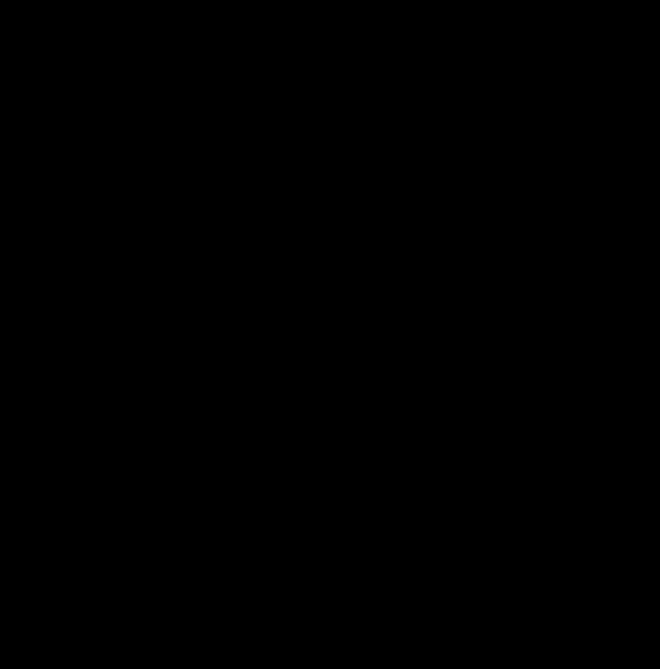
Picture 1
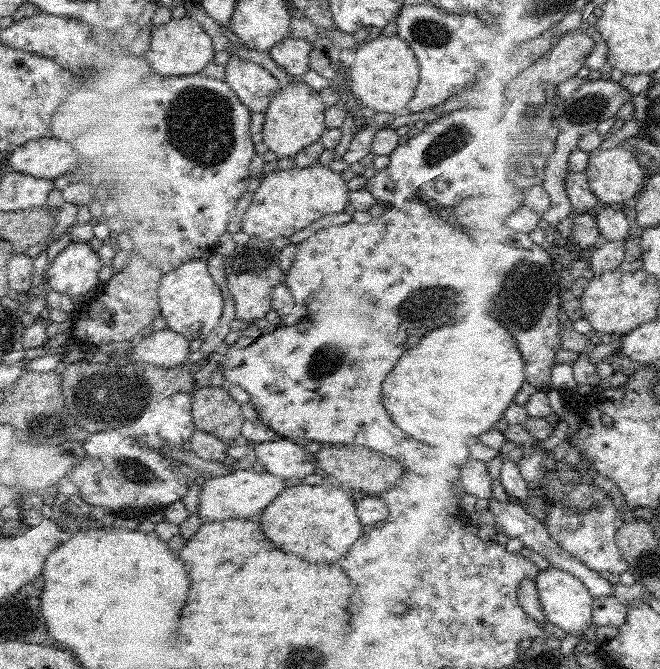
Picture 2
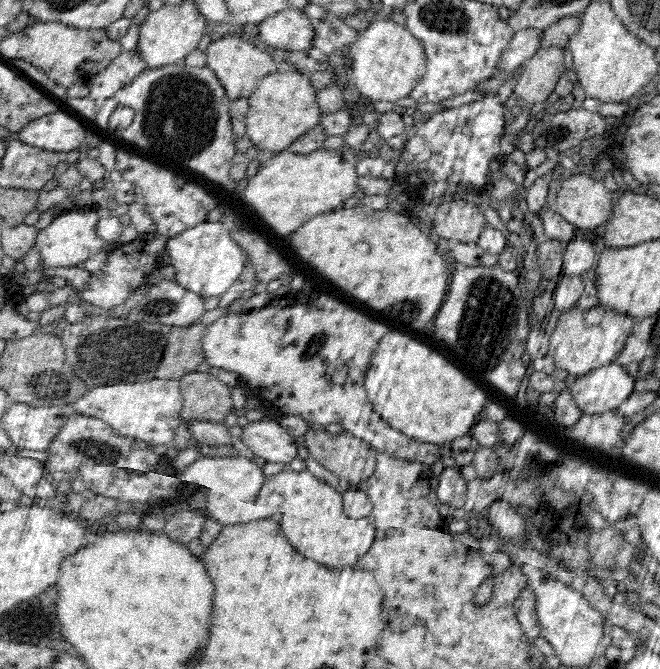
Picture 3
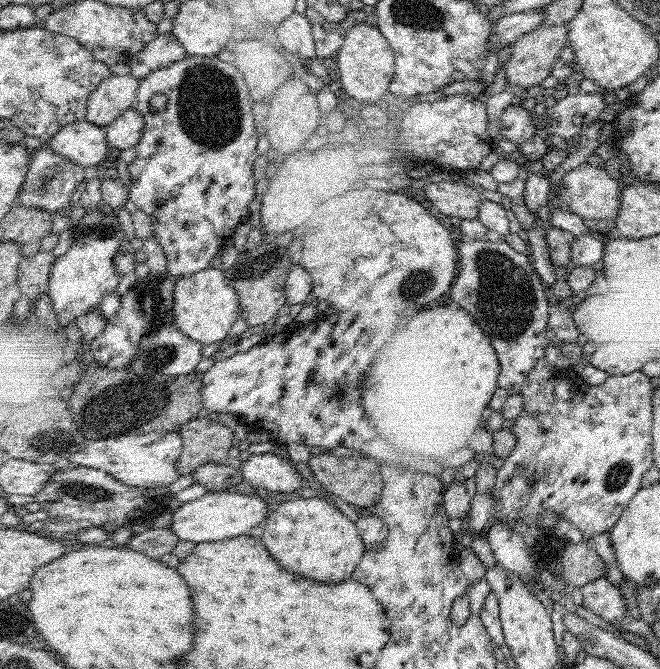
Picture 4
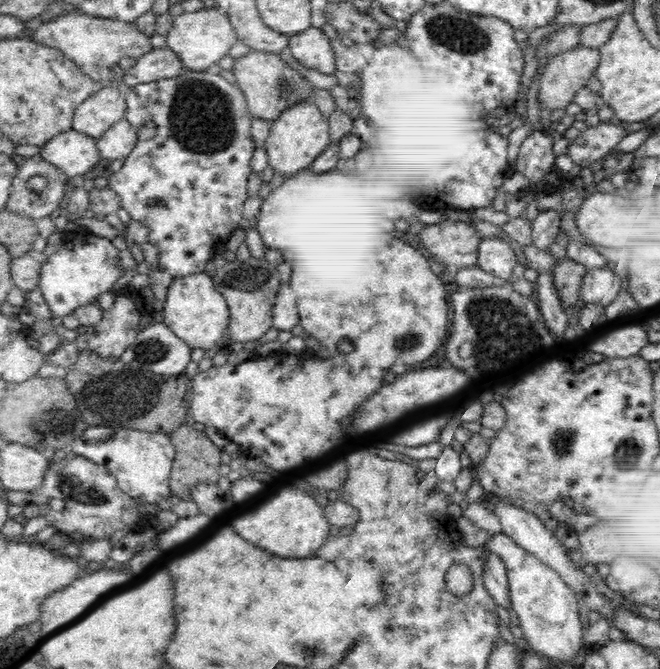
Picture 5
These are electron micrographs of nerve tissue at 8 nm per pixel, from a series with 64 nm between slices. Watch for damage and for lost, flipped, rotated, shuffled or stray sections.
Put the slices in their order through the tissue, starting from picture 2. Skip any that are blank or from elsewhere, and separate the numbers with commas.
2, 3, 4, 5

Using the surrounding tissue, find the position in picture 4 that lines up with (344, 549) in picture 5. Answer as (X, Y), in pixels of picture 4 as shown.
(376, 569)

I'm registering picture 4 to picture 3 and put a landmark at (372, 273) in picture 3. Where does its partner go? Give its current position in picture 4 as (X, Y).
(388, 243)

